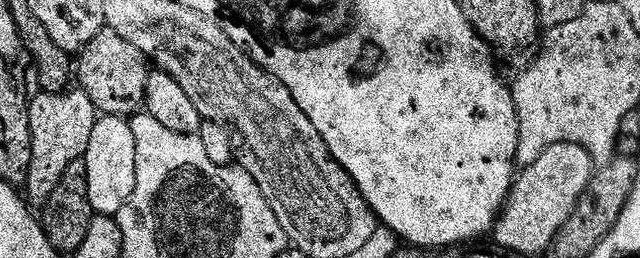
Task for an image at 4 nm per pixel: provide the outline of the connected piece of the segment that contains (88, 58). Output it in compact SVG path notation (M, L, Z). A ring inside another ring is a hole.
M101 28L88 42L80 47L81 55L75 58L75 78L79 89L89 97L91 104L102 115L114 114L129 118L144 107L147 80L151 73L151 63L135 44L127 44L119 32Z

